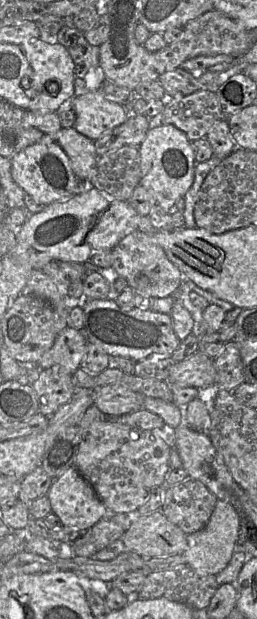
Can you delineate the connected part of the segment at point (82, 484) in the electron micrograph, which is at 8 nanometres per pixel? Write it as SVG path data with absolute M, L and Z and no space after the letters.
M70 467L54 480L47 496L52 512L60 518L62 524L80 531L88 530L109 513L92 485L75 467Z

